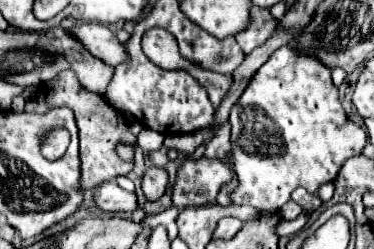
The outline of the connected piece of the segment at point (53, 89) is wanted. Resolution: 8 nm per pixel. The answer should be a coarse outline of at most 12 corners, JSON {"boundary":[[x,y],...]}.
{"boundary":[[73,73],[47,81],[27,113],[69,107],[81,139],[81,189],[133,169],[117,145],[137,137]]}

